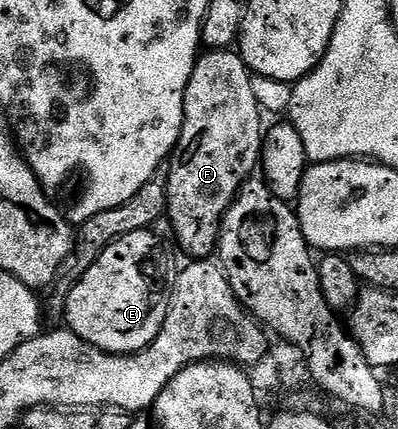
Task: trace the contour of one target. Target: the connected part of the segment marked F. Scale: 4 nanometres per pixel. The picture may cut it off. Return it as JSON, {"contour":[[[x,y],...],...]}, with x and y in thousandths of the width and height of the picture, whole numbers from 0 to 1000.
{"contour":[[[515,119],[497,131],[495,152],[470,193],[455,319],[420,385],[420,515],[435,522],[445,571],[475,604],[525,604],[548,587],[555,515],[595,466],[595,448],[648,401],[656,382],[661,256],[646,247],[636,184],[638,172],[626,168],[603,121]]]}

